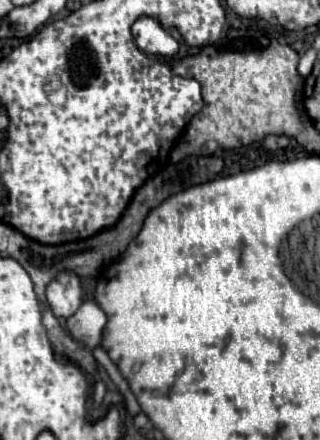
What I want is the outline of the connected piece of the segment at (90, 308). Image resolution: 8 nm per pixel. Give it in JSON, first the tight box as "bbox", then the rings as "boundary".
{"bbox":[68,300,106,348],"boundary":[[[86,300],[78,308],[78,312],[72,318],[68,318],[70,334],[88,348],[98,348],[102,344],[104,328],[106,328],[106,314],[94,300]]]}

